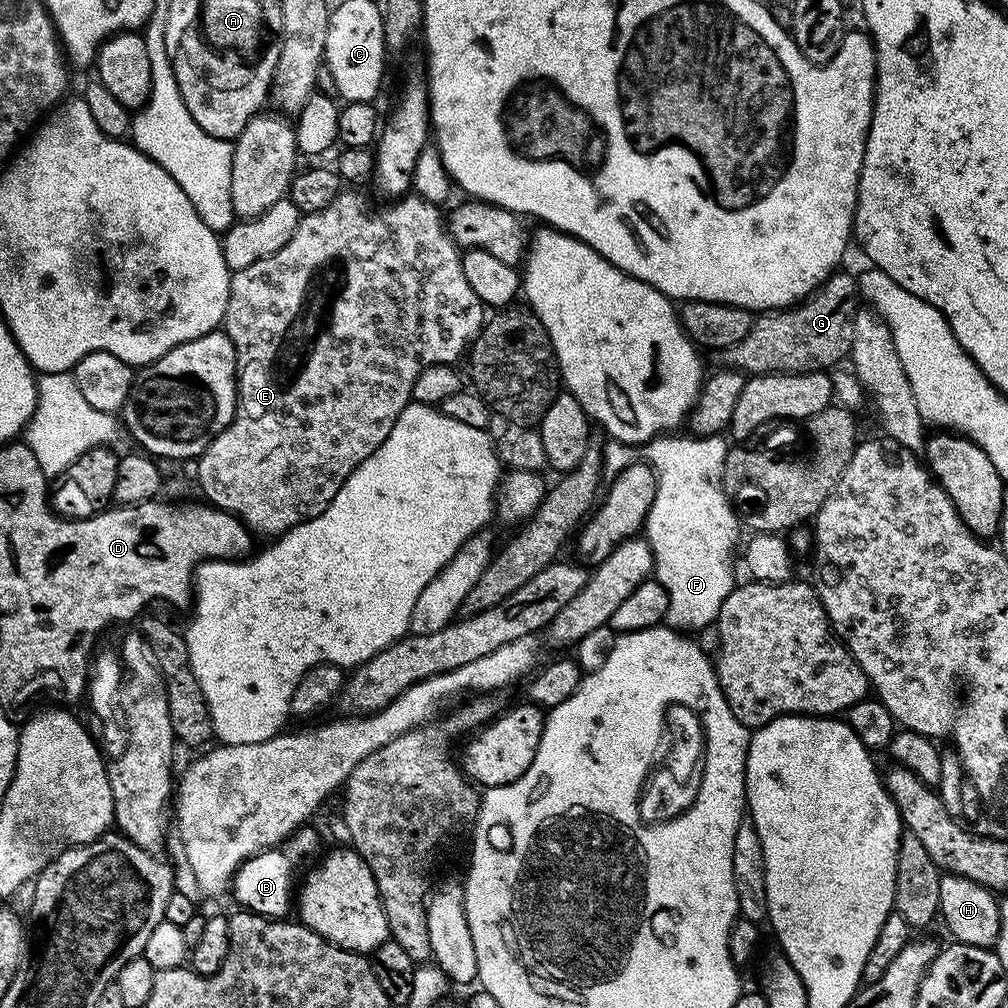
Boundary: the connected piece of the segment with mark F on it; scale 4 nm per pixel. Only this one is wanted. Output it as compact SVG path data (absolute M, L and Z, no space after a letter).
M720 434L691 438L692 440L675 436L671 437L673 440L661 452L652 456L652 464L660 475L660 481L656 484L656 497L653 500L651 497L647 505L643 531L652 547L654 578L668 592L667 627L684 634L696 634L707 624L717 623L722 602L726 602L732 593L732 547L736 544L740 524L736 521L736 512L728 505L723 490L712 481L712 476L719 474L724 459L729 459L729 441L724 441L725 437Z

